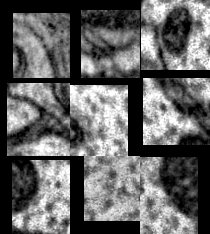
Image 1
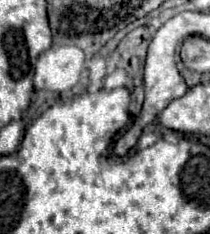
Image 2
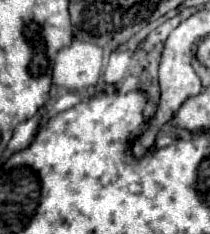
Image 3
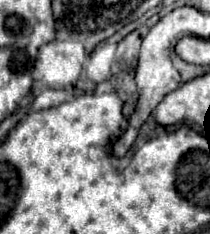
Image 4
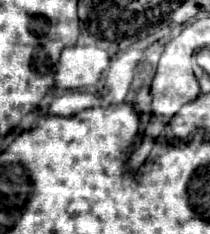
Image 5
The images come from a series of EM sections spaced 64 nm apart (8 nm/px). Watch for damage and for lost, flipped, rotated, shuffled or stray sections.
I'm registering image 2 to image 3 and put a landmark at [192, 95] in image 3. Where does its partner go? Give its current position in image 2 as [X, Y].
[176, 94]

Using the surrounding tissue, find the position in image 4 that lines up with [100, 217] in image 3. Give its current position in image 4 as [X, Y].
[77, 214]

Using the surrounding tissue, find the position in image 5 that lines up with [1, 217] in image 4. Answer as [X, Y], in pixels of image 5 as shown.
[9, 217]

